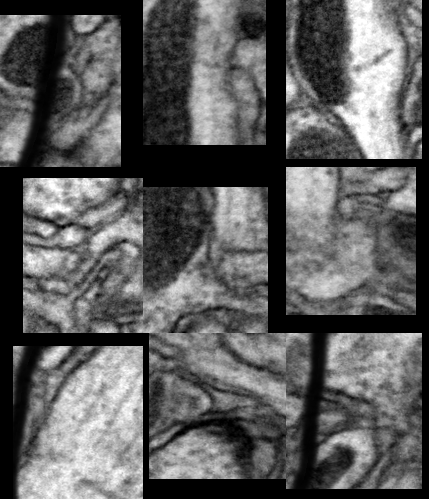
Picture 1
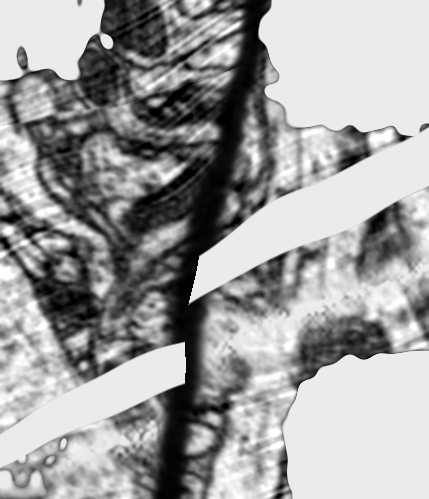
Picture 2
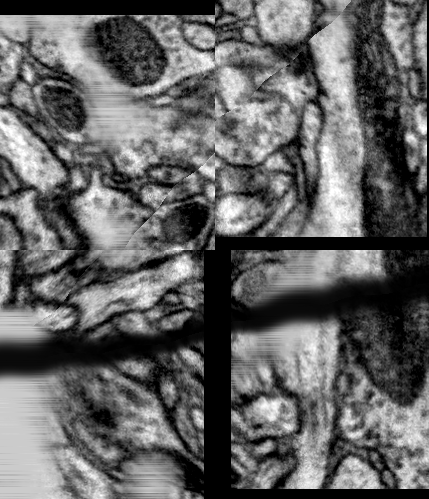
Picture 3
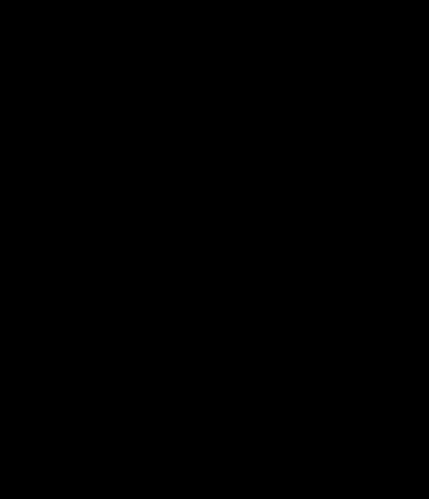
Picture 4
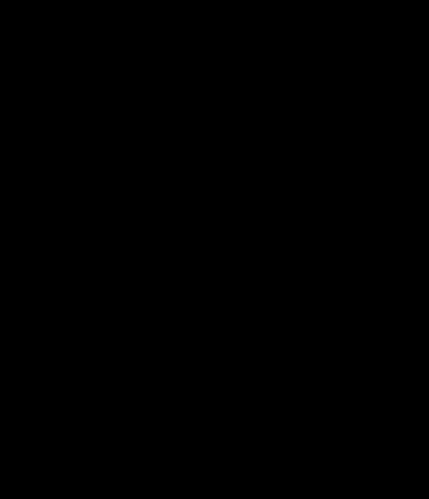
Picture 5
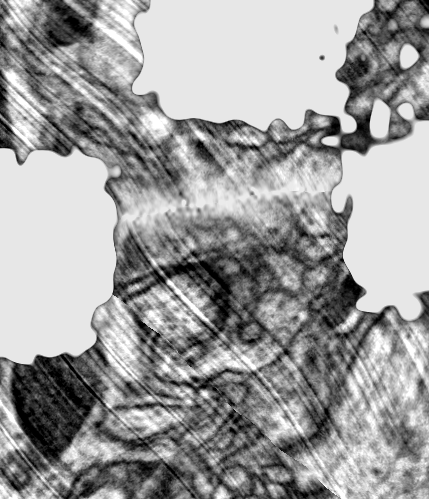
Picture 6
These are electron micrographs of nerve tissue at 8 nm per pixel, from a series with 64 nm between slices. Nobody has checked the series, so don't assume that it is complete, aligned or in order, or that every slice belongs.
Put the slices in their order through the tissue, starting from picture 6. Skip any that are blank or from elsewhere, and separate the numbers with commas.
6, 1, 3, 2

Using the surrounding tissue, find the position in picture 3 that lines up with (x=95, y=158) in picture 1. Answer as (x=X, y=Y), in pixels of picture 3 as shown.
(x=41, y=172)

